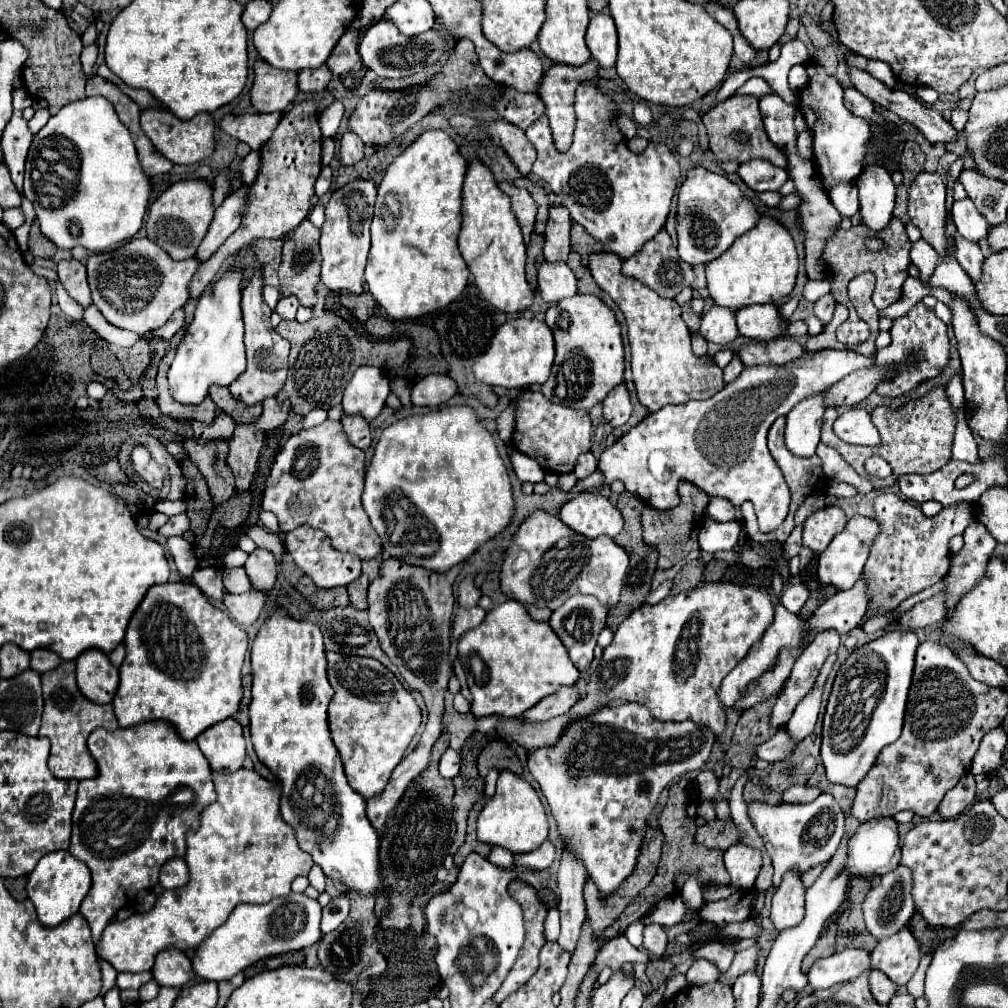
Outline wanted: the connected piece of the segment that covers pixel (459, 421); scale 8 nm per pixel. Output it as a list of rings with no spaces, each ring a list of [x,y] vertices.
[[[465,404],[411,414],[387,426],[367,468],[363,506],[383,540],[383,550],[397,560],[435,572],[445,572],[469,558],[485,540],[499,534],[513,516],[511,482],[493,434],[481,424],[477,412]]]

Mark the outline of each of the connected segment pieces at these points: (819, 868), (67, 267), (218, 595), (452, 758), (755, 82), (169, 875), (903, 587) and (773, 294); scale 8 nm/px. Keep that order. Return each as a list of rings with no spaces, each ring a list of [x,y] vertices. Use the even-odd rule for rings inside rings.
[[[823,862],[823,864],[817,864],[815,868],[807,870],[807,872],[803,874],[803,884],[809,888],[809,886],[811,886],[811,884],[813,884],[813,882],[819,878],[819,874],[821,874],[821,872],[827,868],[827,864],[829,864],[829,862]]]
[[[61,260],[57,264],[57,276],[63,282],[65,290],[71,294],[71,298],[75,298],[83,308],[91,304],[87,268],[81,260]]]
[[[213,567],[197,568],[193,572],[193,580],[209,598],[221,600],[223,598],[223,584],[221,584],[221,570]]]
[[[451,748],[445,750],[445,754],[441,756],[441,762],[439,762],[439,772],[443,778],[453,778],[457,772],[459,772],[459,754]]]
[[[753,76],[753,78],[749,78],[749,80],[739,88],[737,94],[753,94],[753,96],[759,98],[759,96],[763,96],[763,94],[767,94],[767,92],[773,92],[771,86],[769,86],[763,78]]]
[[[171,858],[161,866],[159,872],[159,884],[163,888],[179,888],[183,884],[187,884],[189,880],[189,872],[187,872],[187,864],[181,858]]]
[[[883,492],[875,498],[873,518],[881,524],[881,532],[875,538],[863,574],[867,574],[871,580],[869,604],[877,604],[879,614],[887,614],[897,608],[899,602],[933,586],[947,574],[951,558],[949,540],[955,534],[963,534],[965,528],[977,520],[977,510],[973,508],[973,504],[959,502],[953,506],[945,506],[937,516],[927,518],[921,508],[905,502],[891,492]]]
[[[761,216],[759,222],[751,228],[751,232],[745,232],[743,236],[739,236],[733,242],[733,246],[729,250],[725,250],[717,260],[707,262],[705,272],[707,272],[707,288],[709,288],[715,304],[737,310],[747,304],[779,302],[781,298],[791,294],[791,290],[795,286],[795,278],[797,278],[797,252],[795,252],[793,238],[791,238],[789,230],[783,224],[779,224],[777,218]]]

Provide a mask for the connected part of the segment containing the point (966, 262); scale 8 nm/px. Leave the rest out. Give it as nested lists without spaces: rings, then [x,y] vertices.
[[[959,234],[955,238],[955,242],[957,242],[957,262],[969,274],[969,278],[973,282],[977,282],[981,278],[981,272],[983,272],[983,254],[981,254],[979,246],[963,240]]]

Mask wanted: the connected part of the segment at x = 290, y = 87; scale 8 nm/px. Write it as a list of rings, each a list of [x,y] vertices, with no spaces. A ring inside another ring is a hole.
[[[257,60],[253,68],[255,82],[251,88],[251,104],[261,114],[285,112],[299,94],[297,72],[273,68],[265,60]]]

